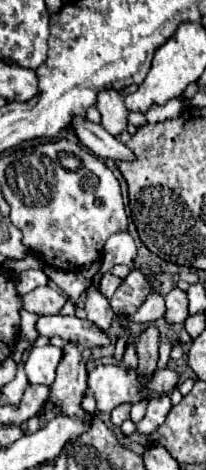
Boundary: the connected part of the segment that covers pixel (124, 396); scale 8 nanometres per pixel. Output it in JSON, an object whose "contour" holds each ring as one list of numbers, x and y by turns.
{"contour":[[96,366,88,374,88,394,96,398,98,410,104,414,110,414,120,404,136,404,140,400,154,400,154,398,170,396,176,386,178,386,178,372,170,368,154,370,150,378,142,378,136,372,136,368,124,368,124,366]]}

